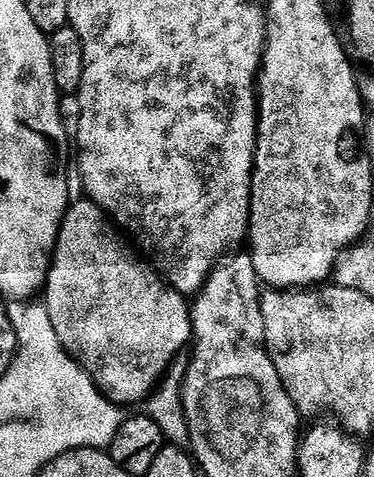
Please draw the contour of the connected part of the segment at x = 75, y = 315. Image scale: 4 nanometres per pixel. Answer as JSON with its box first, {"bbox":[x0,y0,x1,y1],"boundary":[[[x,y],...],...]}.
{"bbox":[44,199,191,407],"boundary":[[[89,199],[81,200],[75,200],[66,210],[58,232],[54,259],[44,286],[48,319],[52,319],[52,328],[60,338],[64,351],[81,365],[109,401],[119,407],[138,405],[159,388],[160,382],[170,372],[170,366],[183,352],[182,348],[191,344],[191,306],[187,298],[163,279],[149,260],[139,256],[135,246],[119,232],[113,220],[97,203]]]}

